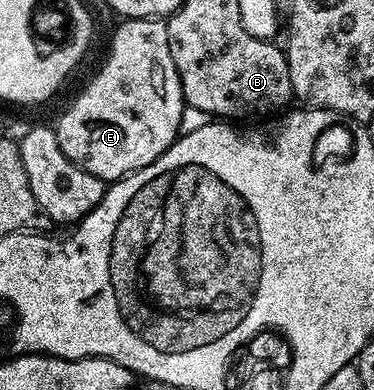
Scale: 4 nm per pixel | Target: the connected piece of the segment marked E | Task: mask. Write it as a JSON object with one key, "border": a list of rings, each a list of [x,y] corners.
{"border":[[[124,18],[120,23],[123,24],[111,35],[111,48],[107,51],[107,60],[104,61],[103,68],[88,81],[87,88],[68,105],[67,112],[59,119],[59,124],[54,124],[53,127],[57,141],[61,145],[61,153],[65,153],[65,157],[69,157],[69,161],[73,161],[81,169],[93,173],[93,177],[104,181],[124,179],[126,175],[132,175],[134,171],[140,171],[145,165],[157,161],[157,157],[161,157],[161,153],[169,150],[180,136],[179,126],[181,125],[183,108],[185,106],[182,83],[179,80],[178,70],[174,67],[173,56],[169,51],[166,22],[163,19]]]}

